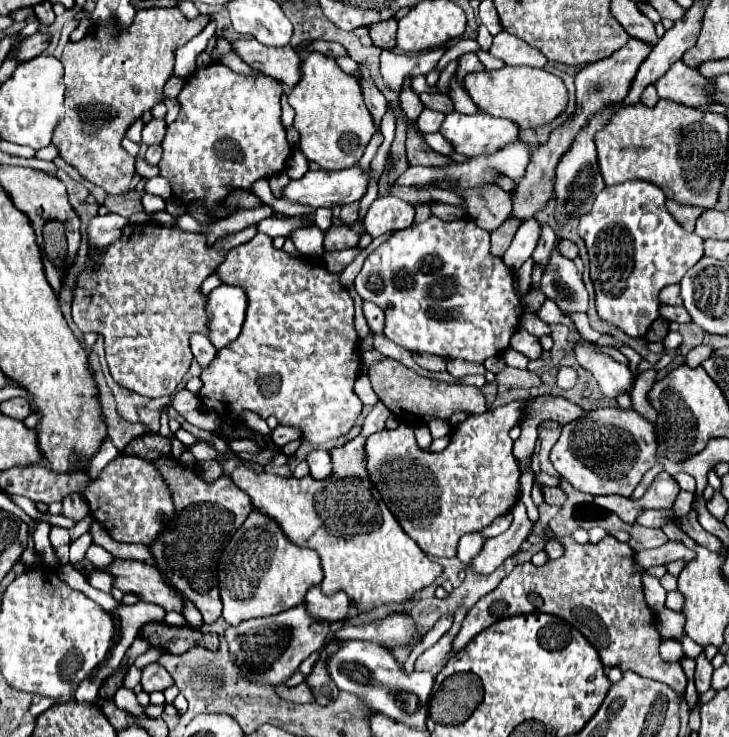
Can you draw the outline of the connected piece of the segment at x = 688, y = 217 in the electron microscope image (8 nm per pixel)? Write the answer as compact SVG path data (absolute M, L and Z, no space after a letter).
M667 199L667 209L669 209L669 213L683 225L685 231L693 231L693 229L695 229L695 221L697 221L697 217L699 217L701 213L707 211L707 209L703 209L703 207L681 205L681 203L671 201L671 199Z

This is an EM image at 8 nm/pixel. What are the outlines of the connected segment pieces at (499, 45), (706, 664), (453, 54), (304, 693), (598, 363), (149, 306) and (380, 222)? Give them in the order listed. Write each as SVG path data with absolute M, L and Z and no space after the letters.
M497 33L493 39L493 47L489 49L491 55L505 61L505 65L529 65L529 67L543 67L547 63L545 55L527 45L523 39L513 37L511 33Z
M701 655L697 659L697 669L695 669L695 687L699 695L703 695L711 687L711 673L713 673L711 661L707 661L705 655Z
M459 39L457 43L453 43L453 45L445 51L445 55L441 57L437 69L441 71L441 69L445 69L445 65L447 65L449 61L455 61L455 59L459 59L459 57L465 55L465 53L477 53L477 51L479 51L477 41L471 41L471 39Z
M301 683L291 689L281 685L281 687L275 687L275 691L279 697L285 697L287 701L297 701L297 703L313 703L315 701L315 695L307 683Z
M569 323L569 329L571 329L569 343L575 349L577 363L595 377L603 395L615 399L621 391L629 393L631 385L633 385L633 377L631 377L629 367L625 363L617 363L613 357L597 351L595 345L585 343L585 339L575 329L575 323Z
M153 221L137 225L127 223L121 229L121 239L99 253L99 263L85 263L85 269L77 277L75 285L77 293L73 295L73 321L83 333L103 335L109 373L115 383L149 399L175 393L175 387L181 383L193 361L189 337L193 333L209 335L209 317L205 311L207 295L201 293L201 283L225 261L229 249L251 241L255 233L253 225L215 241L213 245L205 245L205 235L185 233L177 227L165 227Z
M389 195L373 201L373 205L369 207L363 219L363 225L365 225L365 231L375 239L383 233L409 227L413 223L413 217L415 217L413 205L409 205L399 197Z

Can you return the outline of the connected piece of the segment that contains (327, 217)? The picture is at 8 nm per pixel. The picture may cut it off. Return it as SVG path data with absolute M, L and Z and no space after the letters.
M319 209L317 213L315 213L315 217L313 217L313 221L315 221L315 225L321 229L321 231L327 231L329 227L331 227L331 209Z

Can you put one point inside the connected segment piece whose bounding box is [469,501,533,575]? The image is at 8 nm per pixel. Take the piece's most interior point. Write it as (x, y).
(495, 551)

